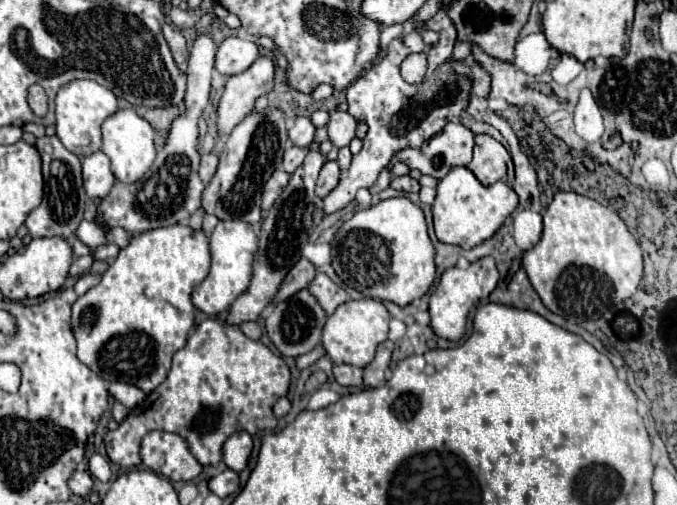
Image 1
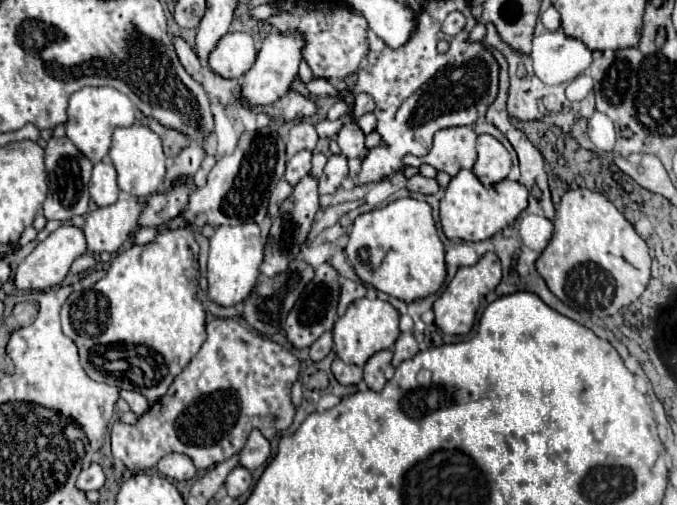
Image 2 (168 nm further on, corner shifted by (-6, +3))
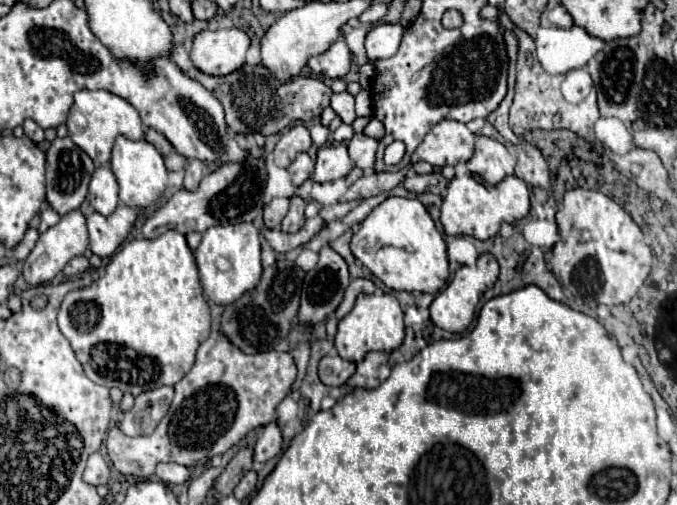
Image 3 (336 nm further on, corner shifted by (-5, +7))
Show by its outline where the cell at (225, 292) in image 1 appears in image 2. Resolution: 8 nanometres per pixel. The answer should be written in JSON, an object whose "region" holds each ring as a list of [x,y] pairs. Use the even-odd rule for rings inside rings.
{"region":[[[258,224],[216,228],[214,236],[210,238],[210,254],[208,254],[208,296],[214,304],[236,306],[252,292],[264,258],[262,248],[264,246]]]}

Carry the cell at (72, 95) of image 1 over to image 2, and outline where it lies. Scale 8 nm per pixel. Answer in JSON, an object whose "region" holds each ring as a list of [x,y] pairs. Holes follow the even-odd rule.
{"region":[[[86,86],[86,88],[82,88],[70,96],[66,136],[92,164],[96,164],[108,156],[112,132],[118,126],[132,126],[134,122],[136,122],[134,104],[130,102],[130,98],[126,94],[122,94],[110,86],[102,86],[102,88]]]}

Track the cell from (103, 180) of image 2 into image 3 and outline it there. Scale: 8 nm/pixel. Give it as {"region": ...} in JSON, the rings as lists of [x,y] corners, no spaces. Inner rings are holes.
{"region":[[[103,166],[95,168],[91,182],[89,182],[87,198],[97,212],[107,216],[117,208],[117,204],[119,204],[117,190],[119,190],[119,184],[117,184],[117,178],[113,176],[111,168],[103,168]]]}

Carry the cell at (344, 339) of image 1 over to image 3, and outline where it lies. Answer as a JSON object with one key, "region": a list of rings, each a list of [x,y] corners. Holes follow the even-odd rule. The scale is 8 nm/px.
{"region":[[[361,294],[353,310],[339,322],[335,334],[335,348],[343,360],[361,362],[367,352],[391,352],[403,342],[403,310],[391,294]]]}

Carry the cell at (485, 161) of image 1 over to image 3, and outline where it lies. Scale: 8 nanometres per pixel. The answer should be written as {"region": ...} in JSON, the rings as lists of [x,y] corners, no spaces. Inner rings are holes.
{"region":[[[477,136],[475,154],[467,162],[467,170],[481,176],[487,184],[499,184],[505,176],[511,176],[515,170],[517,158],[497,140],[489,136]]]}

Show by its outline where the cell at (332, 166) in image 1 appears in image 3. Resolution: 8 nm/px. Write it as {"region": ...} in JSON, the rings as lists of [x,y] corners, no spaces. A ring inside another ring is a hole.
{"region":[[[323,146],[317,152],[317,162],[315,162],[315,182],[333,182],[339,178],[345,178],[349,170],[353,168],[349,156],[347,156],[347,146]]]}

